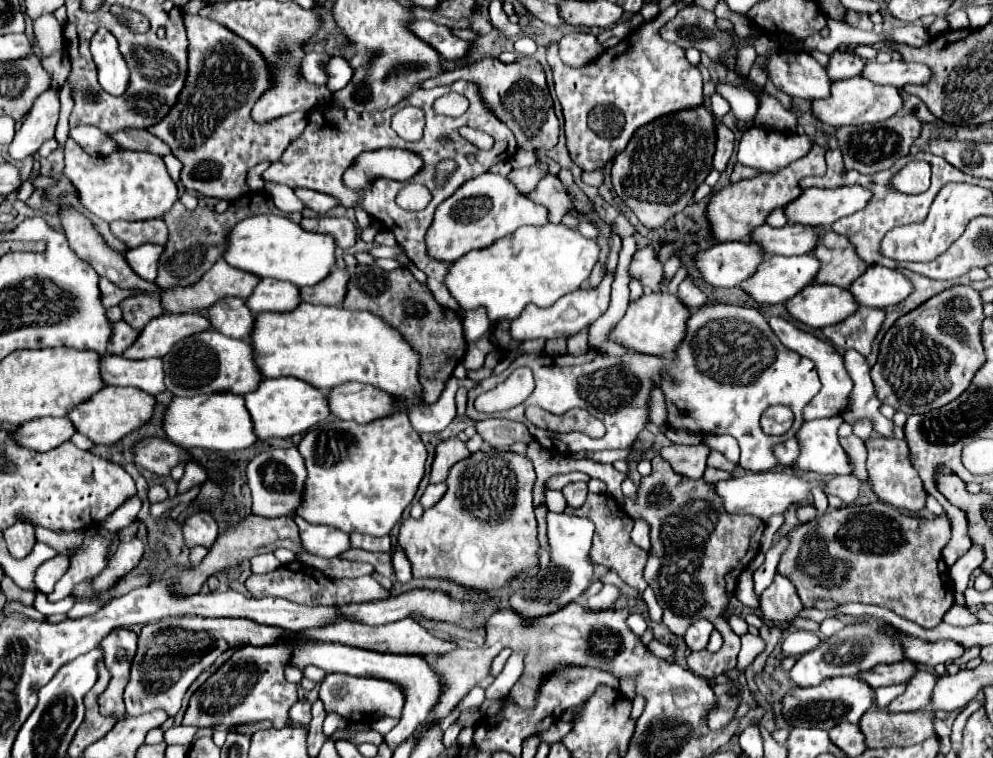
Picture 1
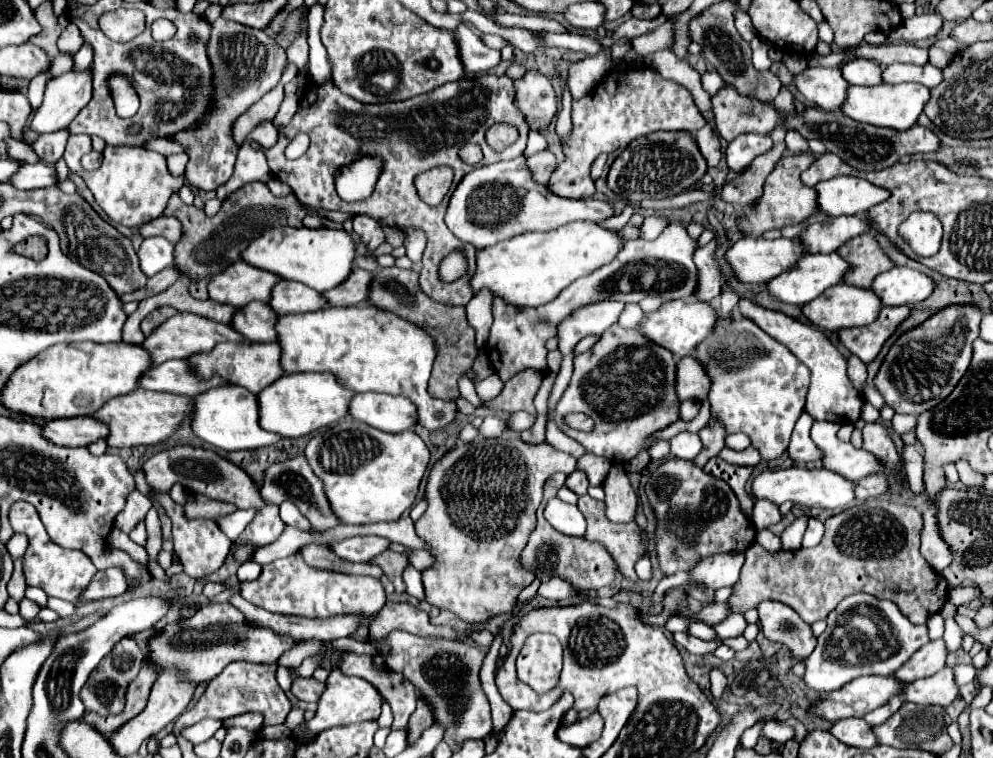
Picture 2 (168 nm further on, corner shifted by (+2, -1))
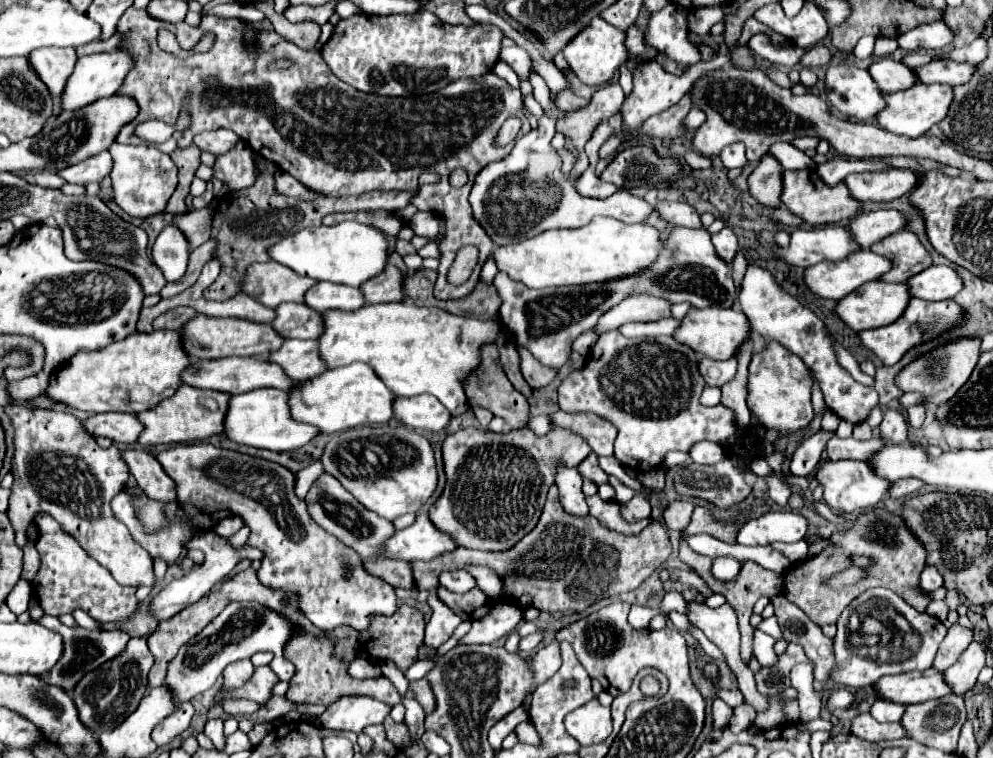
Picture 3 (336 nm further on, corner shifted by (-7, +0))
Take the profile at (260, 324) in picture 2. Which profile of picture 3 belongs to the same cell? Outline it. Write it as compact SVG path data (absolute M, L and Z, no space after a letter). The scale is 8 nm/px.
M288 302L276 308L276 322L272 322L272 326L278 334L284 334L284 338L310 340L320 338L324 332L324 318L306 304Z

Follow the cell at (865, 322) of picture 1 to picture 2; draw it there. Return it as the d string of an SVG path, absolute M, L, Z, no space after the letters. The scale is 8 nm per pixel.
M881 307L879 317L871 325L863 327L849 327L841 329L839 341L855 353L863 363L869 363L875 359L875 355L881 351L883 343L893 335L895 327L909 315L909 307Z

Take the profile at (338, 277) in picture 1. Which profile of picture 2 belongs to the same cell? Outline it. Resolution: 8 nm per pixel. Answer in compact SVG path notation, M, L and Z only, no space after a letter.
M355 267L351 275L335 289L323 291L321 295L327 299L327 305L365 305L367 303L367 283L371 281L371 273Z

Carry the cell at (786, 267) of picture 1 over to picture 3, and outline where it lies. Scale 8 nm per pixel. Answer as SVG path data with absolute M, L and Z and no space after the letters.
M862 250L860 254L852 254L848 262L820 262L806 268L804 280L814 294L840 300L862 284L878 280L890 268L892 262L888 258L872 250Z

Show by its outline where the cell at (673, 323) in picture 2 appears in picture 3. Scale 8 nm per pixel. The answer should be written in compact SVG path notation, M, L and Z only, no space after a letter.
M692 308L688 316L682 320L680 330L674 334L674 338L682 344L688 344L692 350L696 350L698 356L706 356L712 360L728 360L734 358L740 350L740 346L752 338L752 326L744 312L736 312L734 308L708 308L708 310L696 310Z

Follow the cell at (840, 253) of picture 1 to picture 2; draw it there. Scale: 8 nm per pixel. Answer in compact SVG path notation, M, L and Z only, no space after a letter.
M871 233L849 239L837 249L837 253L851 265L851 269L843 277L843 283L853 287L869 287L875 275L893 267L893 263L883 255Z

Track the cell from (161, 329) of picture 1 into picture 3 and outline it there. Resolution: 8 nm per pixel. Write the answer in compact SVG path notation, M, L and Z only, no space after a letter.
M198 314L192 322L188 322L188 326L184 326L180 334L188 355L200 360L216 360L224 356L268 358L284 344L284 338L270 324L256 324L242 318L210 318L204 314Z

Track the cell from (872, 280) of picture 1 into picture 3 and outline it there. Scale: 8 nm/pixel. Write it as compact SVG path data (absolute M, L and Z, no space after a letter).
M930 266L924 274L908 280L910 294L922 300L948 300L954 298L962 288L962 278L950 266Z

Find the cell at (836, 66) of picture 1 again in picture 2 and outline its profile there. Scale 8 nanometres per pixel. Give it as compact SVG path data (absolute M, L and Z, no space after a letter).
M851 59L841 67L841 73L849 85L879 85L881 69L877 61L871 59Z

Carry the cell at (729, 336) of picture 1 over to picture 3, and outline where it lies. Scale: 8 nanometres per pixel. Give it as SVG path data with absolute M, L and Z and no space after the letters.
M768 342L768 346L764 346L764 354L752 356L748 376L748 408L758 416L762 426L776 428L780 434L792 434L806 428L814 418L810 388L810 370L796 354L788 352L784 346Z

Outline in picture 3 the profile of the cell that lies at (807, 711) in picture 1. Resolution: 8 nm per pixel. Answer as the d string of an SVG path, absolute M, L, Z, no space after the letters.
M934 668L924 670L924 672L896 674L896 676L888 676L888 678L880 678L880 682L876 682L876 690L882 698L900 702L904 706L920 704L920 702L942 698L942 696L950 694L944 674Z

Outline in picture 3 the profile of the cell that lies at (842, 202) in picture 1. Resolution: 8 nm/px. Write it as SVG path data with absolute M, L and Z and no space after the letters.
M890 168L882 172L860 172L850 174L846 180L850 194L860 202L888 202L910 192L918 178L912 170Z

